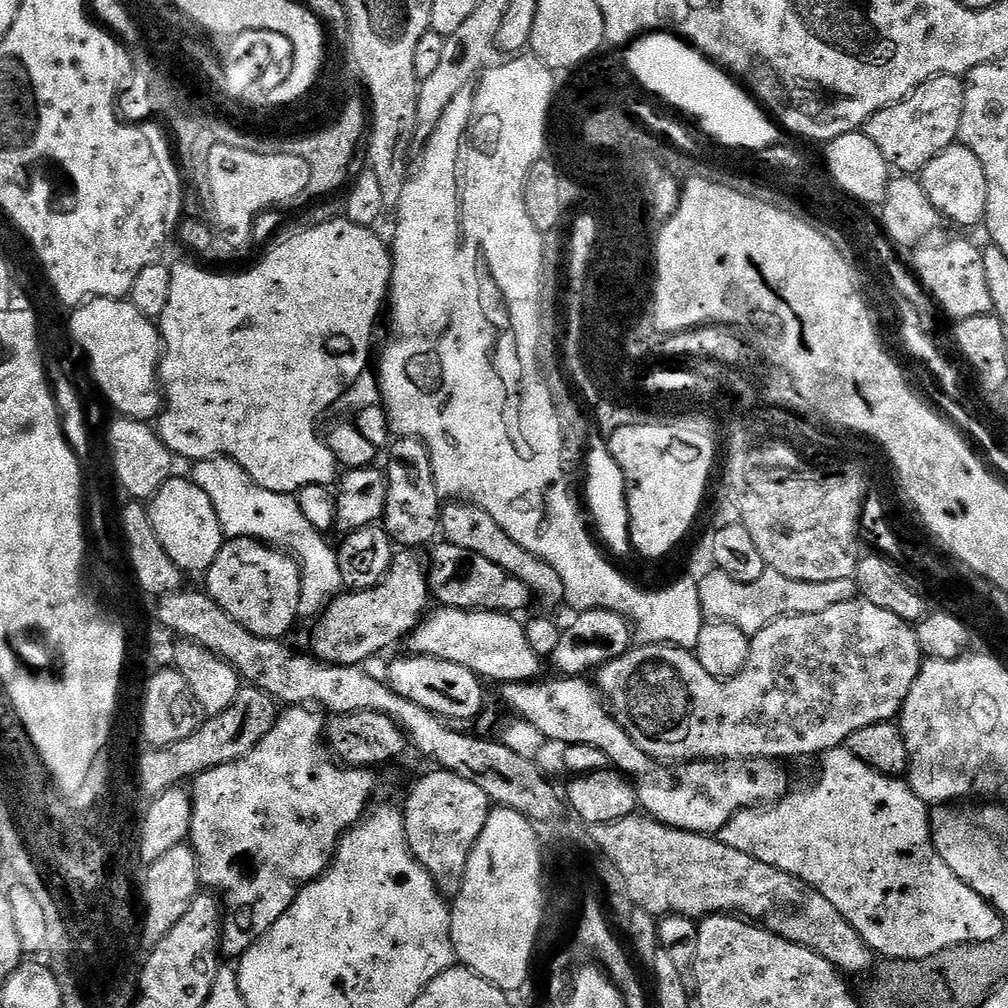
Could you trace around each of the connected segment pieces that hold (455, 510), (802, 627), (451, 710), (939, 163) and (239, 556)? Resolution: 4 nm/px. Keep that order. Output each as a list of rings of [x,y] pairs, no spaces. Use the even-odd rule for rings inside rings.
[[[463,502],[445,503],[440,513],[440,532],[447,543],[462,546],[462,550],[470,550],[481,558],[490,558],[494,566],[500,566],[506,574],[518,578],[518,582],[532,592],[537,605],[540,603],[544,608],[556,608],[565,603],[562,578],[554,571],[554,566],[530,554],[530,550],[522,550],[522,546],[518,546],[518,542],[514,542],[514,538],[510,538],[510,534],[506,534],[506,530],[502,530],[490,514],[486,514],[486,510]]]
[[[857,598],[850,602],[838,602],[838,606],[830,606],[830,610],[822,610],[818,614],[798,614],[783,616],[770,621],[762,630],[751,637],[752,645],[746,666],[736,676],[720,680],[717,676],[706,674],[695,655],[687,648],[677,648],[674,644],[640,644],[628,649],[626,654],[614,658],[609,664],[603,664],[595,673],[594,680],[598,691],[612,710],[612,717],[619,722],[622,730],[634,738],[634,742],[648,756],[665,765],[682,764],[694,760],[749,760],[750,758],[766,758],[780,760],[784,756],[819,757],[832,748],[847,745],[850,734],[854,730],[862,730],[862,726],[874,726],[892,722],[899,717],[900,708],[906,702],[906,694],[910,694],[910,686],[914,686],[914,678],[918,678],[922,653],[918,646],[916,629],[911,623],[898,614],[890,614],[890,610],[882,610],[882,606],[874,606],[874,602]]]
[[[404,654],[404,657],[401,660],[392,660],[388,665],[388,675],[386,677],[386,683],[388,687],[393,688],[395,692],[402,698],[406,698],[410,702],[414,702],[418,706],[422,706],[426,710],[430,710],[436,716],[443,718],[448,722],[456,722],[452,720],[472,720],[480,711],[484,708],[484,687],[486,687],[485,681],[481,677],[476,675],[474,670],[470,670],[466,666],[458,666],[458,662],[446,662],[445,660],[439,660],[433,656],[417,656],[415,654]]]
[[[957,142],[942,150],[942,154],[938,154],[938,158],[931,160],[919,173],[918,179],[926,198],[930,198],[945,221],[953,220],[964,228],[983,225],[986,214],[986,174],[978,158],[974,158],[974,154],[970,154],[963,144]]]
[[[225,539],[218,558],[214,558],[203,580],[210,599],[255,636],[271,640],[287,637],[287,632],[296,624],[296,616],[301,615],[300,565],[289,553],[263,544],[261,540]]]

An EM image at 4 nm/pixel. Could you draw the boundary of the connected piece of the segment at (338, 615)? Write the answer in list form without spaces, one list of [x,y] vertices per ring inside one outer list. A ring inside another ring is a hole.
[[[412,550],[393,555],[392,565],[378,586],[370,590],[345,591],[319,613],[312,628],[311,655],[323,664],[363,665],[371,656],[387,653],[391,644],[403,641],[420,625],[430,608],[428,574]]]

